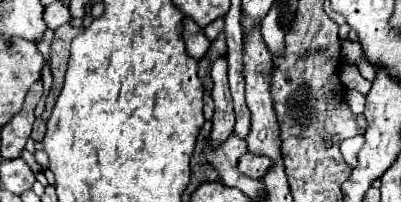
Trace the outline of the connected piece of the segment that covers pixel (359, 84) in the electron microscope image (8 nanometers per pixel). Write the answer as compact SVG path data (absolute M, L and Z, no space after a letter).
M344 64L342 72L340 72L340 80L346 88L358 88L364 94L370 90L370 84L360 76L356 64Z

